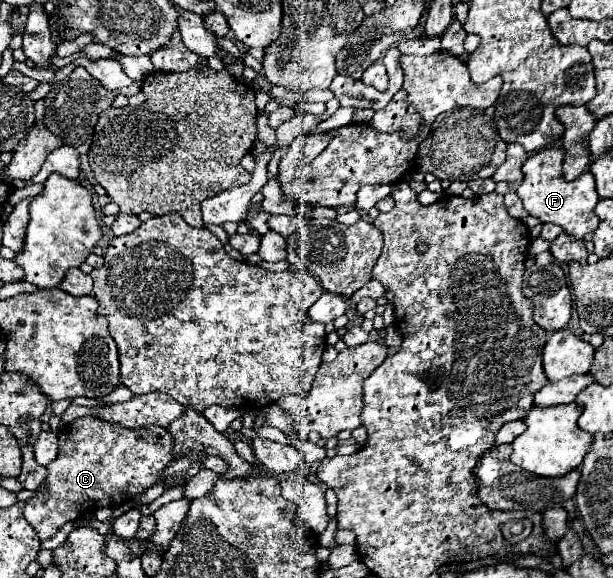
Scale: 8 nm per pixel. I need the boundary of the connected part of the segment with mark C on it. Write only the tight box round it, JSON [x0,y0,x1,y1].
[24,417,176,541]

